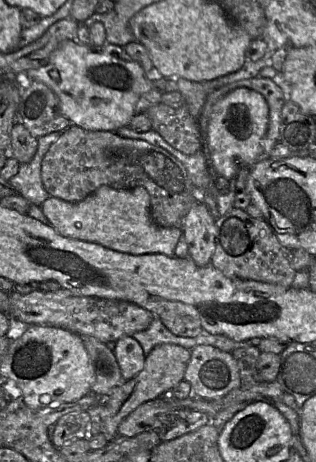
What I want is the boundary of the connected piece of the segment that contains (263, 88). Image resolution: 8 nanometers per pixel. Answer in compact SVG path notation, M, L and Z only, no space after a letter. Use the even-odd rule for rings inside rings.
M267 78L244 79L225 85L228 91L236 88L247 88L254 90L264 96L269 106L269 124L266 138L274 143L280 142L281 110L286 102L282 89Z

